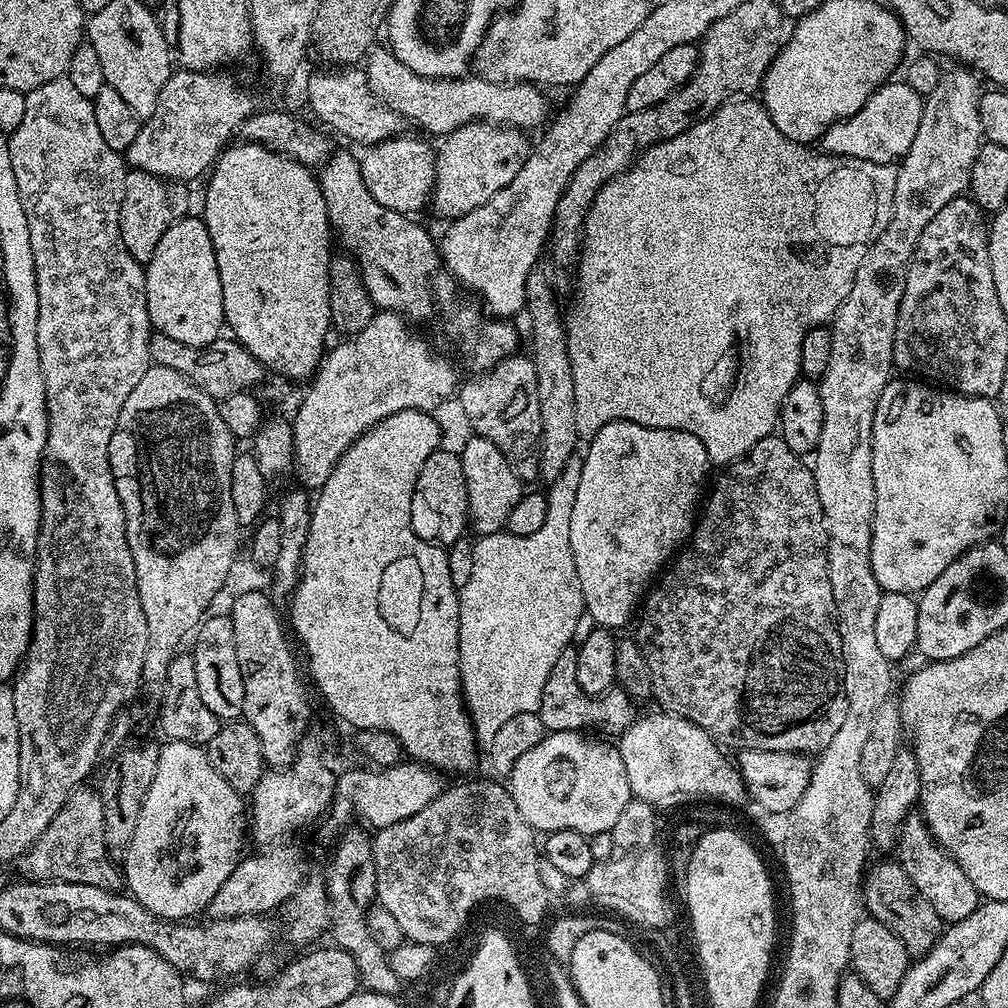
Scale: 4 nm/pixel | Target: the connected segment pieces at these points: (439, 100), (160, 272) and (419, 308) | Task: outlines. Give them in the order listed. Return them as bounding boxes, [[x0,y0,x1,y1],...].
[[366,46,549,138],[144,214,225,348],[318,151,520,374]]

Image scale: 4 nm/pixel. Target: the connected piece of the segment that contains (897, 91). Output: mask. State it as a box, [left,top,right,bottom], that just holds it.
[822,82,925,165]

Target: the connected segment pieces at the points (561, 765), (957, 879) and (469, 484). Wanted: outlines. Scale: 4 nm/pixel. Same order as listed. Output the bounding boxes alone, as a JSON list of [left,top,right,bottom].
[[506,731,634,837],[895,814,982,922],[458,435,522,536]]

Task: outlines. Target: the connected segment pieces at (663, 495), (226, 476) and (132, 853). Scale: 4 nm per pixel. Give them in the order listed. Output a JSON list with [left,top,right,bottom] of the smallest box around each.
[[570,420,710,630],[108,366,242,685],[122,740,246,922]]

